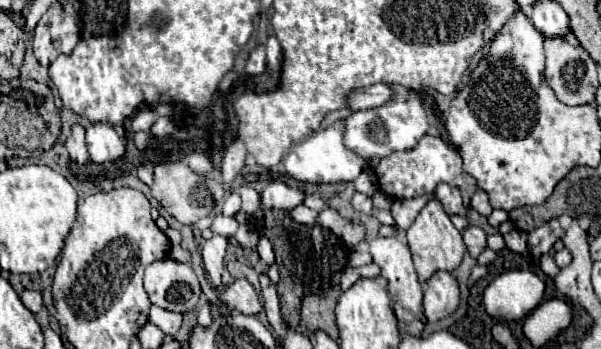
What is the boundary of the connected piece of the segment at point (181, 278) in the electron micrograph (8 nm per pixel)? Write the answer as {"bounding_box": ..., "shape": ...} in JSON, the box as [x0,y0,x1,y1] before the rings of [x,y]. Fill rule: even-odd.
{"bounding_box":[145,258,201,314],"shape":[[[171,258],[151,262],[145,268],[145,292],[153,306],[179,314],[193,310],[201,296],[193,268]]]}

